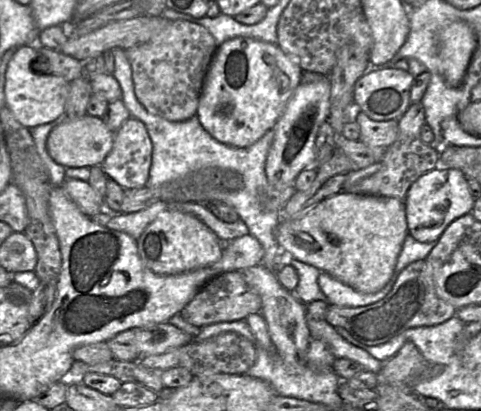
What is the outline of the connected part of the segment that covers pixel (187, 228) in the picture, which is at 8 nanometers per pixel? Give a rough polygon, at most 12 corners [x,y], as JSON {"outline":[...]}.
{"outline":[[161,212],[137,240],[172,275],[209,266],[223,242],[196,216]]}

